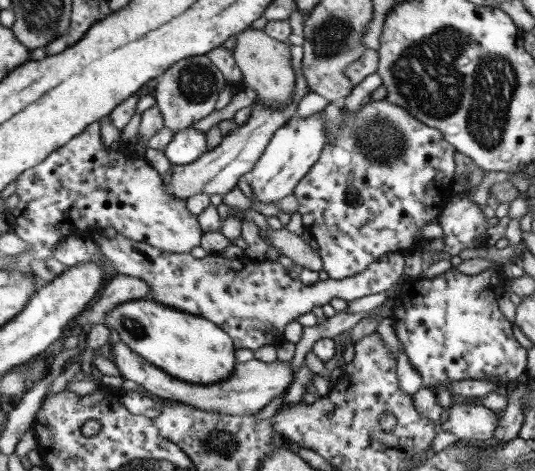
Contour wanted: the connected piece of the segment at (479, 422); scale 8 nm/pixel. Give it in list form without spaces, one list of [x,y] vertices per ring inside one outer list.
[[[451,403],[447,410],[448,416],[442,429],[462,439],[490,439],[498,426],[499,419],[495,412],[480,405]]]

